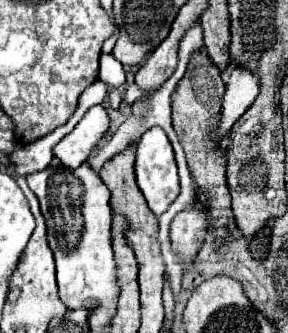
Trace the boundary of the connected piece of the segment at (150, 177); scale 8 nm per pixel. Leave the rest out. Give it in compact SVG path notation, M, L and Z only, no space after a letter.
M153 127L147 133L141 135L139 147L137 147L137 161L135 161L135 173L137 173L137 183L139 189L143 191L149 209L155 215L165 213L165 209L175 201L179 193L179 177L177 177L177 165L173 157L173 147L165 135L163 129Z

